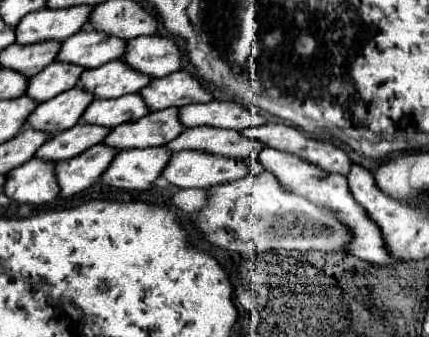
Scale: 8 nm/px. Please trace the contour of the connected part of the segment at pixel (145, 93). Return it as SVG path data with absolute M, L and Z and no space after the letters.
M183 70L151 80L151 84L147 84L139 94L143 96L149 112L213 100L213 96L197 80L197 76Z

